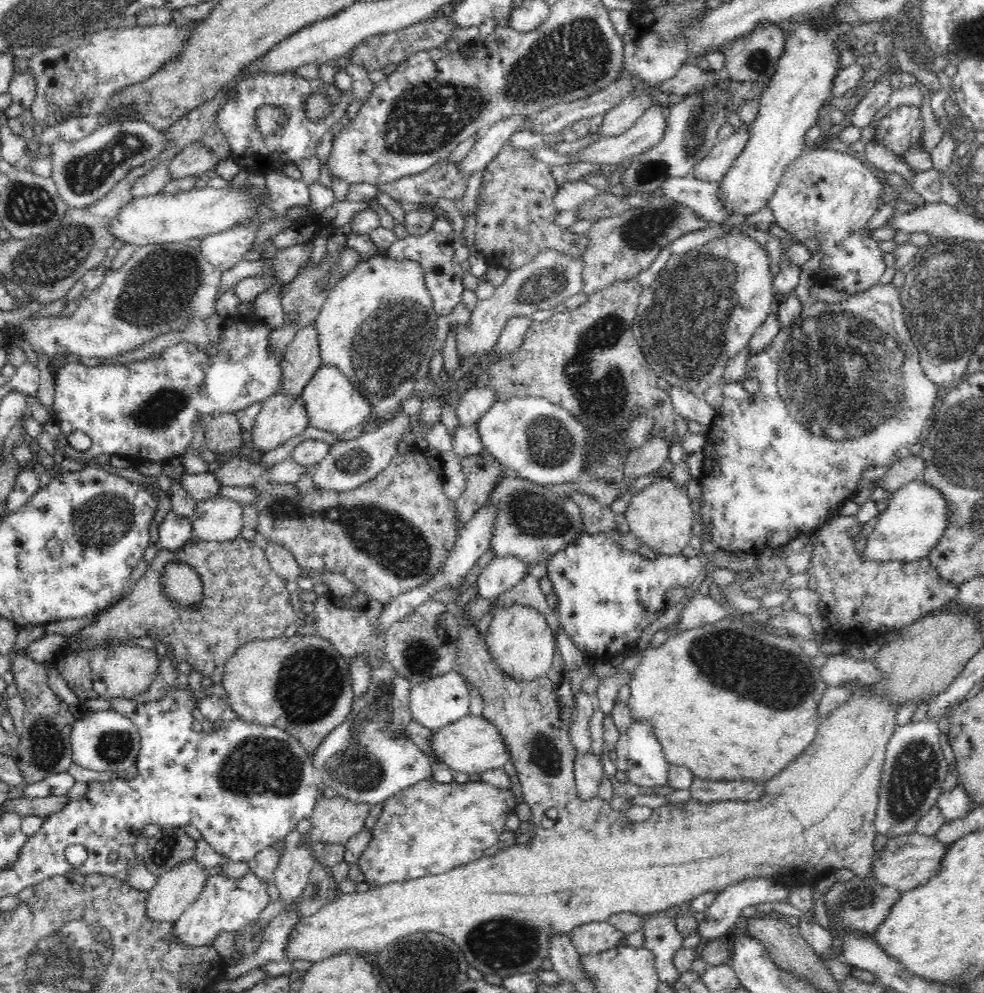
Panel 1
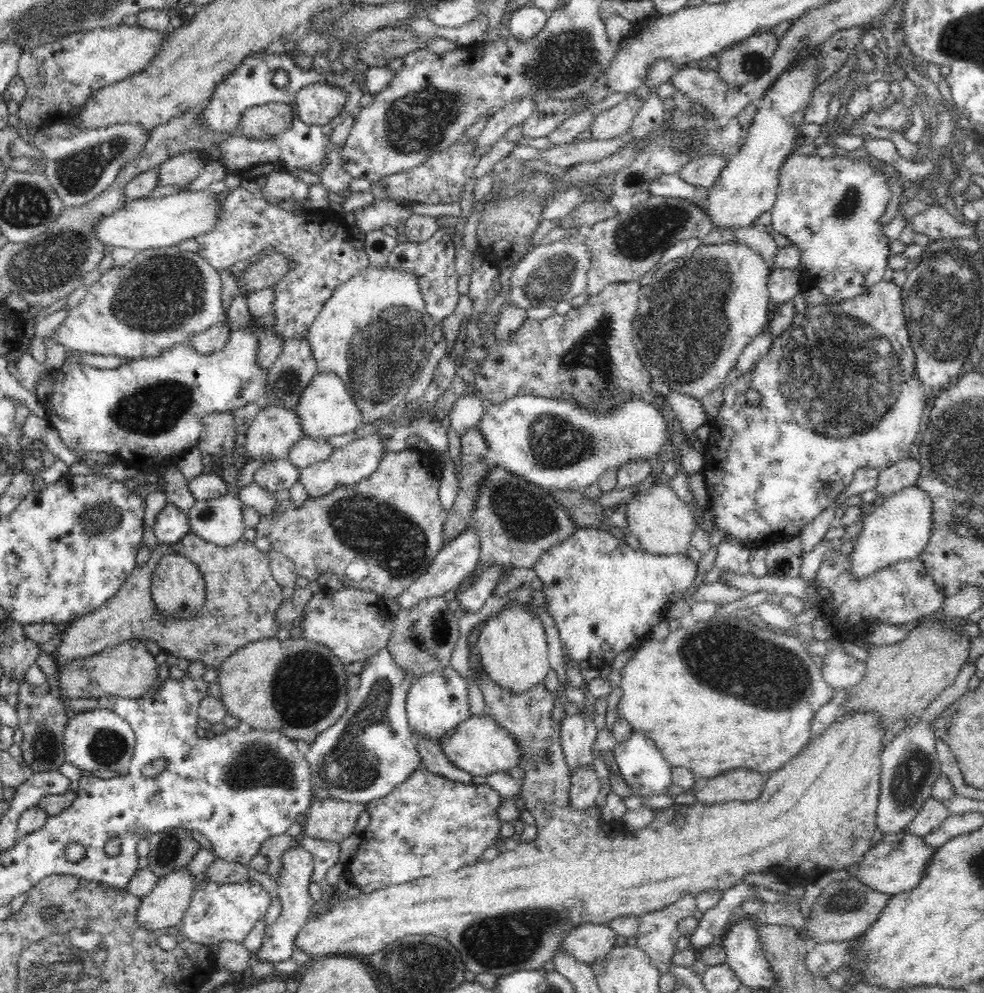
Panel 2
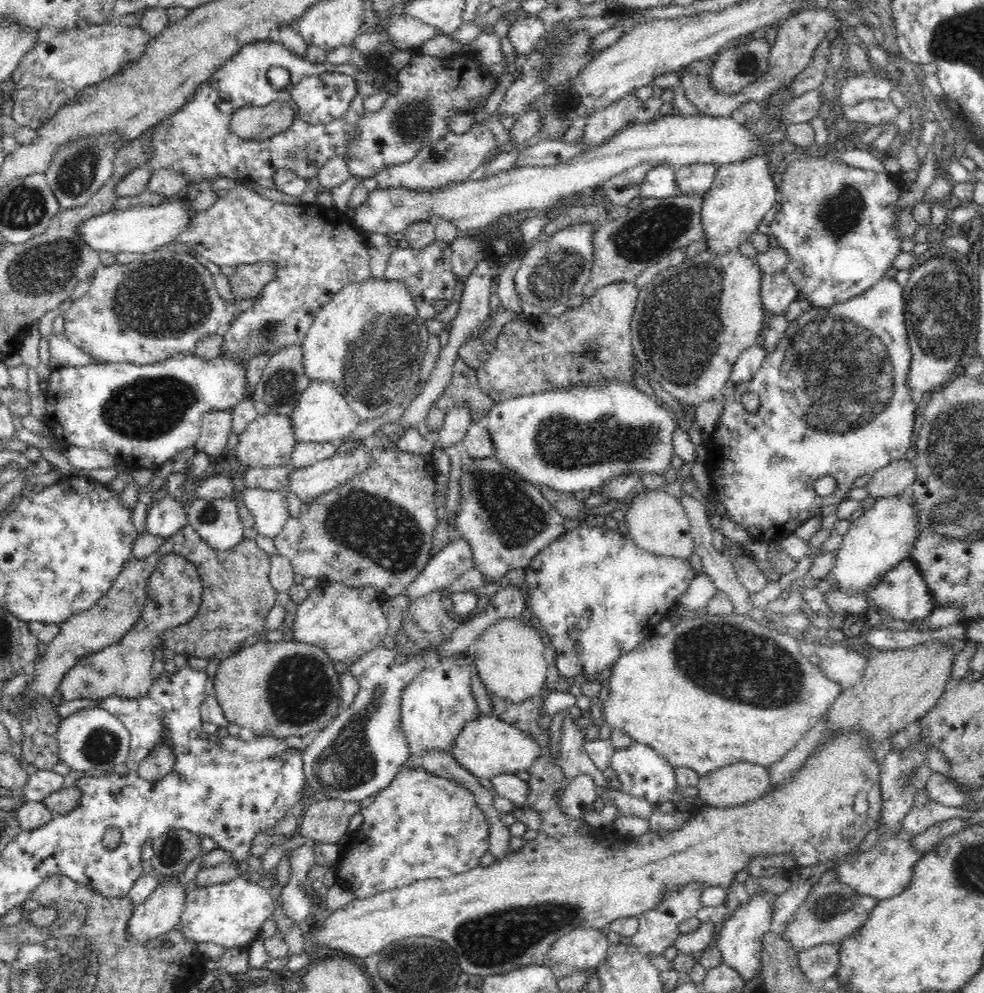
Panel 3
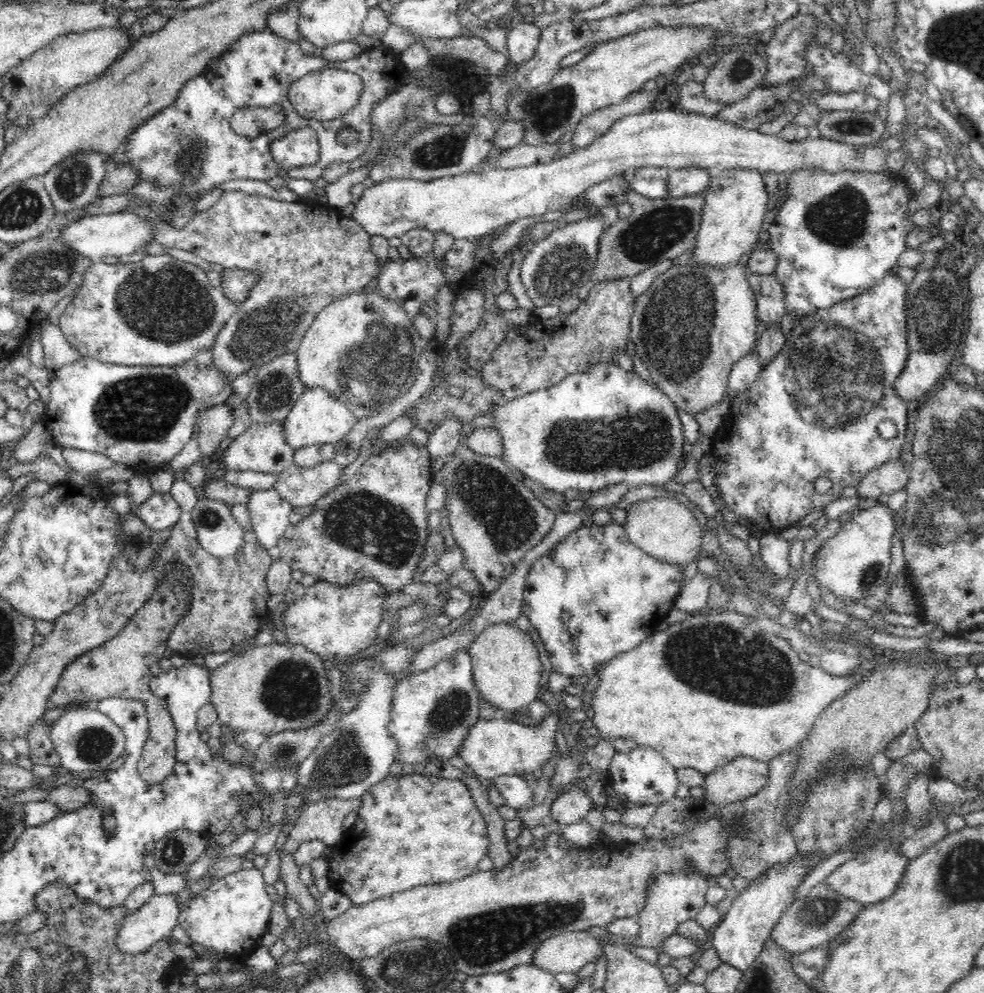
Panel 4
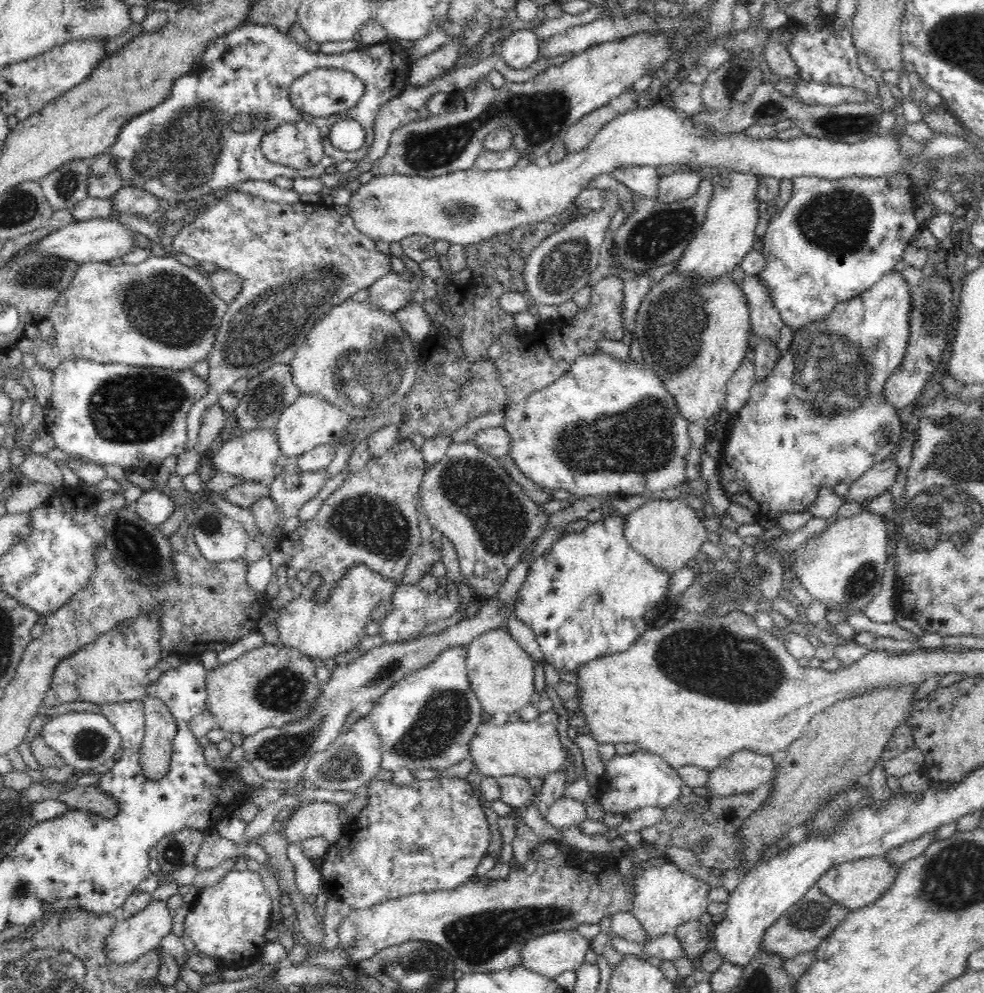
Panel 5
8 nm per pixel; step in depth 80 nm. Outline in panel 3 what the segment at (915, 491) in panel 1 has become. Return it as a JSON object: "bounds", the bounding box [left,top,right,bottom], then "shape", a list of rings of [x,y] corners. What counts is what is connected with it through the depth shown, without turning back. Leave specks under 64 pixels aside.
{"bounds":[827,495,920,595],"shape":[[[903,495],[877,498],[870,510],[853,518],[837,549],[836,559],[827,578],[833,578],[841,590],[853,591],[859,595],[876,586],[876,582],[880,582],[888,570],[909,558],[918,536],[917,530],[920,529],[916,513],[911,498]]]}

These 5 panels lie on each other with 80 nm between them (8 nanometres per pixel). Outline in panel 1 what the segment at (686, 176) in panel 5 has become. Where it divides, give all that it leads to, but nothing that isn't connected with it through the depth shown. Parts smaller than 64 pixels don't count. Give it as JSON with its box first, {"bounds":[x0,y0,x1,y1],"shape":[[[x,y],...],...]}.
{"bounds":[690,125,749,183],"shape":[[[742,125],[727,139],[720,141],[711,151],[694,166],[690,176],[698,180],[720,183],[727,174],[739,152],[749,139],[749,125]]]}

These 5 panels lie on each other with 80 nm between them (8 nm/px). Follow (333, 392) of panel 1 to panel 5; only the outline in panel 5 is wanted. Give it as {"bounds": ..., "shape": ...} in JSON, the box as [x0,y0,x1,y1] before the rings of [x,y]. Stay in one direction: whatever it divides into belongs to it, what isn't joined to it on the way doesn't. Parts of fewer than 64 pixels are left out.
{"bounds":[274,394,353,463],"shape":[[[300,394],[300,396],[280,413],[274,428],[278,439],[278,446],[282,454],[295,463],[302,454],[316,448],[316,446],[335,444],[344,435],[346,426],[353,417],[331,402],[315,394]]]}

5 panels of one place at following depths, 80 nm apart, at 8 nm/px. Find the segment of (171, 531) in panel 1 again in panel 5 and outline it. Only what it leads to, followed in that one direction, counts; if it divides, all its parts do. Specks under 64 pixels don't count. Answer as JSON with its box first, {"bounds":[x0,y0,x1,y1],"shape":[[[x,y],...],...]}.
{"bounds":[132,489,175,526],"shape":[[[152,489],[144,491],[142,496],[133,502],[132,507],[146,522],[157,526],[166,522],[174,510],[174,505],[175,502],[168,495]]]}

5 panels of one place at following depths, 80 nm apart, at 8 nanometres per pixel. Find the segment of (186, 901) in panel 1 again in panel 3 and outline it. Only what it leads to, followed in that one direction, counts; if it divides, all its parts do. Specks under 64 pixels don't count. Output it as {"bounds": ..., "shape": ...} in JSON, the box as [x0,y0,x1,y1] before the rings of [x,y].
{"bounds":[128,877,188,944],"shape":[[[166,877],[164,884],[159,884],[152,894],[134,907],[128,921],[128,937],[136,944],[146,943],[162,934],[178,929],[179,920],[186,904],[188,890],[175,877]]]}

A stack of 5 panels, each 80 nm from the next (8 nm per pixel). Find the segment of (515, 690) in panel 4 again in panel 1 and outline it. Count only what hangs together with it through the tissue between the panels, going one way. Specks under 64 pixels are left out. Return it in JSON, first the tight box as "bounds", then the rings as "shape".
{"bounds":[485,602,556,681],"shape":[[[514,602],[495,610],[485,641],[488,651],[492,652],[494,663],[510,679],[534,681],[550,675],[556,653],[556,638],[545,616],[538,609]]]}

